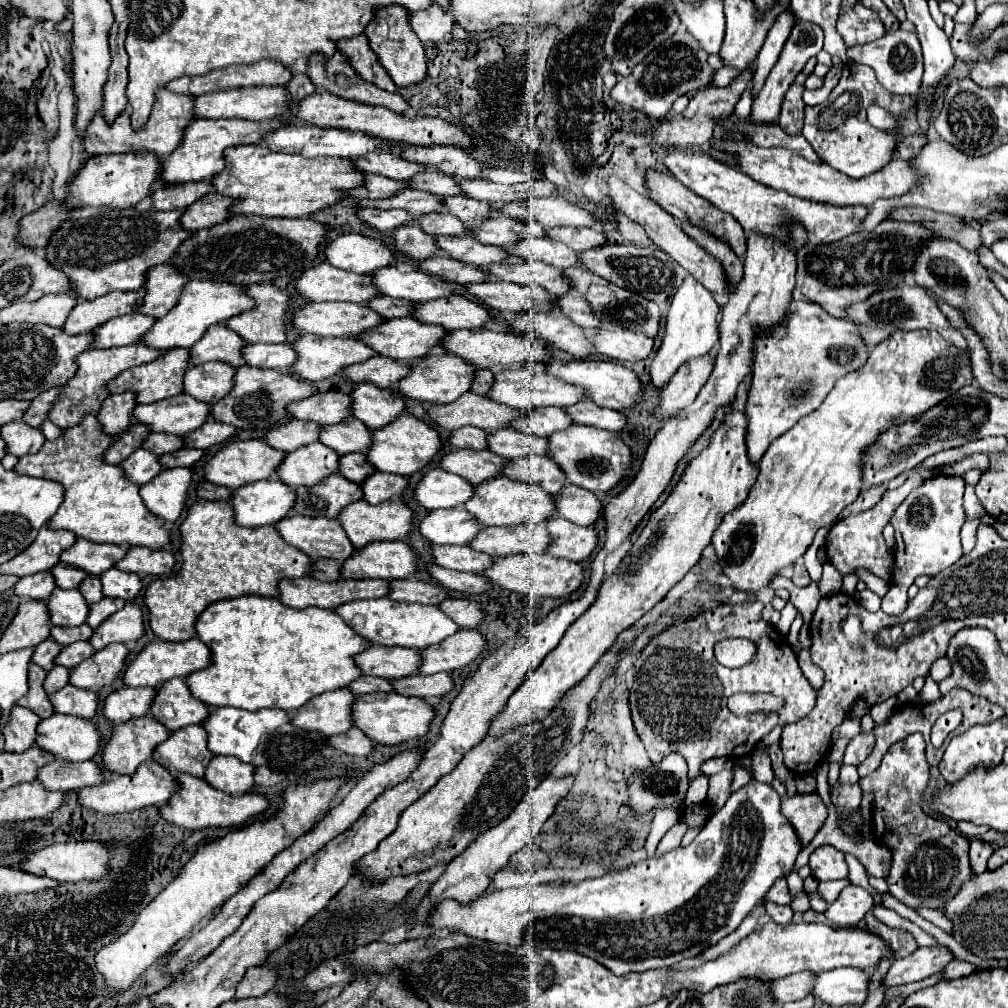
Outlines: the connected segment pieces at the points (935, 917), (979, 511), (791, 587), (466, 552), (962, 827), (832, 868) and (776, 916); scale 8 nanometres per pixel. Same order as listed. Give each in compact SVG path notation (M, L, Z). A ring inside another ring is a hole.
M920 907L918 908L917 913L924 919L941 928L947 934L952 935L952 922L947 919L941 911L926 907Z
M966 485L966 493L964 493L964 509L966 509L966 515L968 519L974 519L974 517L980 517L982 523L992 523L992 519L988 515L984 515L984 507L980 505L978 497L974 495L974 487L972 485Z
M776 577L776 581L772 581L774 587L786 587L790 591L790 603L796 607L796 611L802 615L804 621L810 621L816 607L818 607L818 601L822 599L818 587L814 583L810 583L808 587L796 587L790 579L786 577Z
M434 545L432 553L440 567L478 573L478 575L482 575L494 563L494 557L464 545Z
M959 821L957 828L967 838L978 837L990 829L988 826L973 826L973 823L967 821Z
M828 845L818 847L810 855L810 869L812 869L812 877L818 881L832 881L832 879L848 877L848 865L844 861L844 853Z
M766 903L764 905L766 907L766 913L774 919L774 921L778 921L780 925L786 925L786 923L790 923L792 921L792 909L788 907L788 905L784 905L784 907L780 907L780 905L774 905L774 903Z

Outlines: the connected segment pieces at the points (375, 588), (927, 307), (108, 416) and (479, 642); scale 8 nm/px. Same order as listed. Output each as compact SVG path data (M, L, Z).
M304 577L304 579L284 579L280 581L280 601L288 607L320 607L320 609L336 609L338 605L358 601L358 599L382 599L388 597L390 593L390 583L384 579L372 579L372 581L354 581L354 579L340 579L334 583L322 583L314 577Z
M902 285L896 289L884 289L884 293L874 293L872 297L868 297L868 301L864 301L860 305L852 305L852 309L848 309L848 319L856 321L856 325L860 325L860 329L864 329L864 337L868 337L868 345L872 345L872 347L876 347L880 341L888 339L898 329L912 331L918 327L918 329L938 331L948 343L956 345L958 349L962 349L964 353L970 355L968 343L962 337L962 333L950 325L950 321L940 311L940 307L930 297L930 293L926 293L926 289L922 289L918 285L914 285L914 287Z
M120 393L120 395L110 395L100 413L98 421L104 423L104 431L118 435L124 433L132 423L134 423L134 407L136 407L136 393Z
M460 629L460 633L448 637L448 641L442 641L440 645L430 645L428 649L422 649L424 653L424 667L420 667L420 673L432 675L440 671L454 671L460 667L470 665L474 659L478 659L486 649L486 637L472 629Z

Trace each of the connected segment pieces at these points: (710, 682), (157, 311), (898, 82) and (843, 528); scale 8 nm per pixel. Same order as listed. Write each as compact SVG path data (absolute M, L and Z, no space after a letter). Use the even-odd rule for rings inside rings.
M760 601L716 605L702 611L694 621L670 627L642 651L634 665L630 713L652 763L678 751L688 763L688 779L694 779L706 759L744 757L774 725L796 723L810 713L816 703L816 691L802 675L788 639L762 619L762 609ZM728 637L750 639L756 645L754 659L738 669L722 667L714 657L714 643ZM734 693L770 693L784 697L784 707L772 715L732 715L726 701Z
M156 265L148 271L146 285L148 297L144 299L144 309L140 313L148 313L150 317L164 317L180 299L188 277L182 275L174 265Z
M886 31L878 41L856 45L847 49L848 60L870 65L876 71L880 85L896 95L914 95L922 83L922 51L916 33L912 31Z
M912 473L908 477L908 481L904 485L900 485L898 489L886 491L884 497L880 499L880 503L876 503L872 509L862 511L858 515L850 515L840 519L828 533L826 537L826 555L828 561L842 573L842 575L854 575L856 569L868 569L870 573L874 573L880 579L890 579L892 575L892 567L894 567L894 559L888 553L884 539L882 539L882 529L888 525L894 509L910 495L912 489L920 487L924 483L924 477L918 473Z

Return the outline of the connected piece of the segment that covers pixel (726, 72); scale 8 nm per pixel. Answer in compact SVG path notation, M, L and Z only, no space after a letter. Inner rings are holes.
M722 67L718 73L716 73L716 81L712 83L714 87L730 87L730 83L734 81L734 79L738 79L740 77L740 69L730 69L730 67Z

